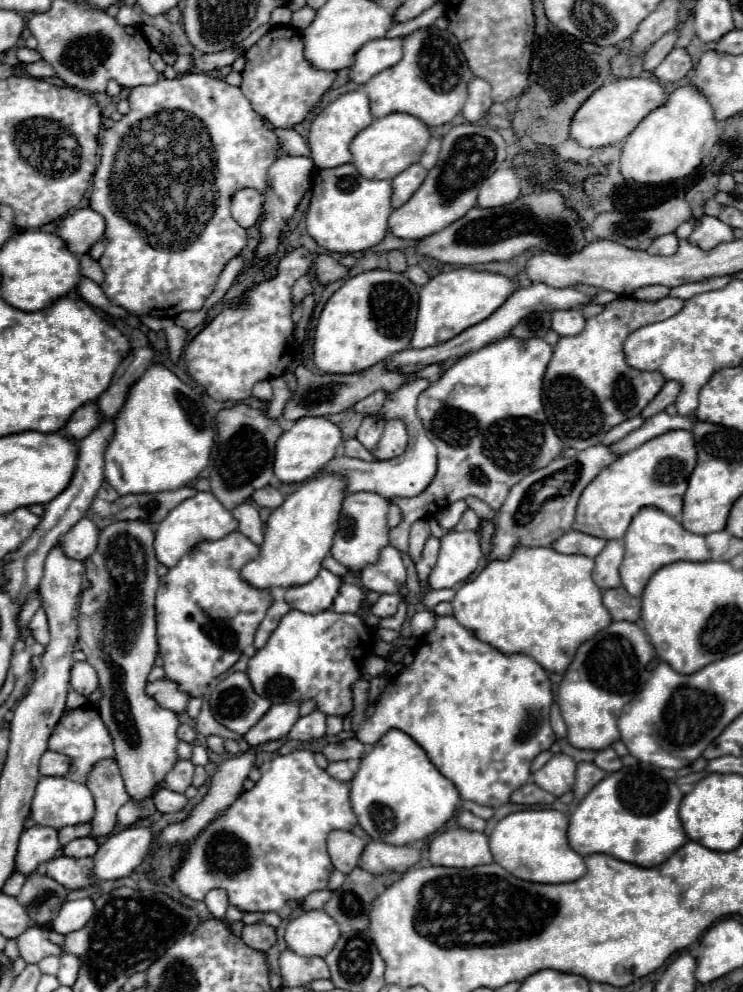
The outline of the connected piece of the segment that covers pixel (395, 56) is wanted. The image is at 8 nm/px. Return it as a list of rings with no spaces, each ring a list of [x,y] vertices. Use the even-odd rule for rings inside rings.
[[[380,38],[368,42],[362,50],[358,50],[350,78],[358,84],[366,84],[372,76],[376,76],[376,72],[398,64],[402,56],[402,44],[404,38]]]

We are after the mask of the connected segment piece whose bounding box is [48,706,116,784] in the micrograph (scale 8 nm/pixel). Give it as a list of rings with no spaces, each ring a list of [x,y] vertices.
[[[92,706],[66,710],[64,716],[60,718],[60,722],[56,724],[52,736],[50,736],[48,748],[70,758],[70,770],[68,770],[66,778],[82,782],[82,784],[88,780],[88,772],[92,772],[92,764],[98,764],[100,760],[104,760],[108,756],[112,756],[112,760],[116,758],[112,736],[106,728],[106,724],[100,720],[98,710]]]

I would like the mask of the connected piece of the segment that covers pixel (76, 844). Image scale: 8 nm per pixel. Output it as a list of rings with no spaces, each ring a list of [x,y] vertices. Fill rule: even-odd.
[[[92,836],[76,838],[64,846],[64,854],[72,856],[72,858],[86,858],[86,856],[92,858],[96,852],[98,852],[98,842]]]

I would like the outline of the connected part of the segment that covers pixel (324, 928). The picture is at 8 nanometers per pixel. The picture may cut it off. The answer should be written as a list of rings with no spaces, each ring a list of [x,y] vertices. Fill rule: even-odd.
[[[324,910],[302,912],[300,916],[288,922],[284,934],[284,940],[292,952],[300,956],[320,958],[324,958],[332,950],[338,938],[338,924]]]

